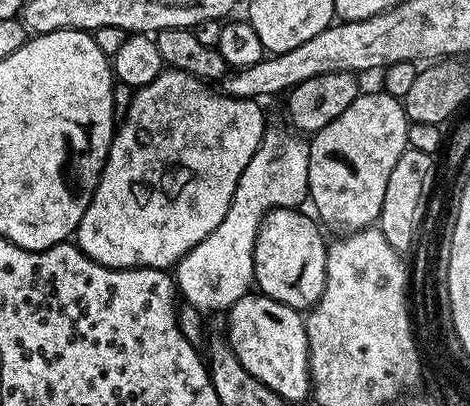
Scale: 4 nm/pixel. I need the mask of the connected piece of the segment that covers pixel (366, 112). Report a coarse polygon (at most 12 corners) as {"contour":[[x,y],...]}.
{"contour":[[360,92],[309,141],[324,226],[374,226],[407,144],[400,98]]}

